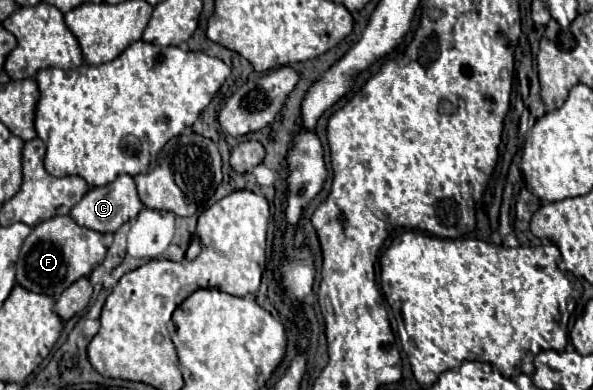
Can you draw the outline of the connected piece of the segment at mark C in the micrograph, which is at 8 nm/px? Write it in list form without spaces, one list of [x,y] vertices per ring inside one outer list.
[[[121,174],[117,180],[113,180],[111,184],[107,186],[101,186],[101,188],[91,188],[83,200],[79,204],[73,206],[71,210],[71,218],[79,224],[79,226],[85,226],[85,228],[91,228],[91,230],[97,230],[97,232],[117,232],[117,228],[121,224],[125,224],[127,220],[135,218],[139,214],[139,210],[143,208],[139,196],[137,196],[137,190],[135,190],[135,182],[129,174]]]

